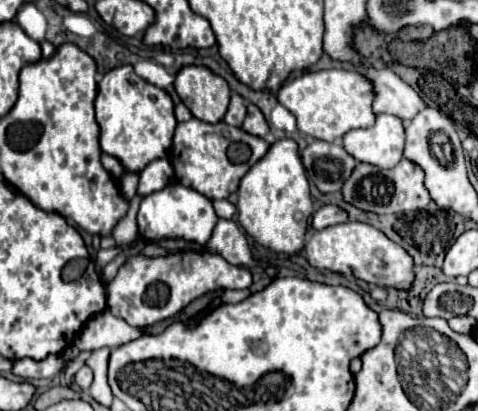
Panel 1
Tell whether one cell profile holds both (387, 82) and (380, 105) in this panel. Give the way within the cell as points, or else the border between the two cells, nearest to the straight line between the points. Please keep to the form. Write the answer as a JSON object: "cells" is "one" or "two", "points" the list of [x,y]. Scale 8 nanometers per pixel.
{"cells":"one","points":[[380,87]]}

